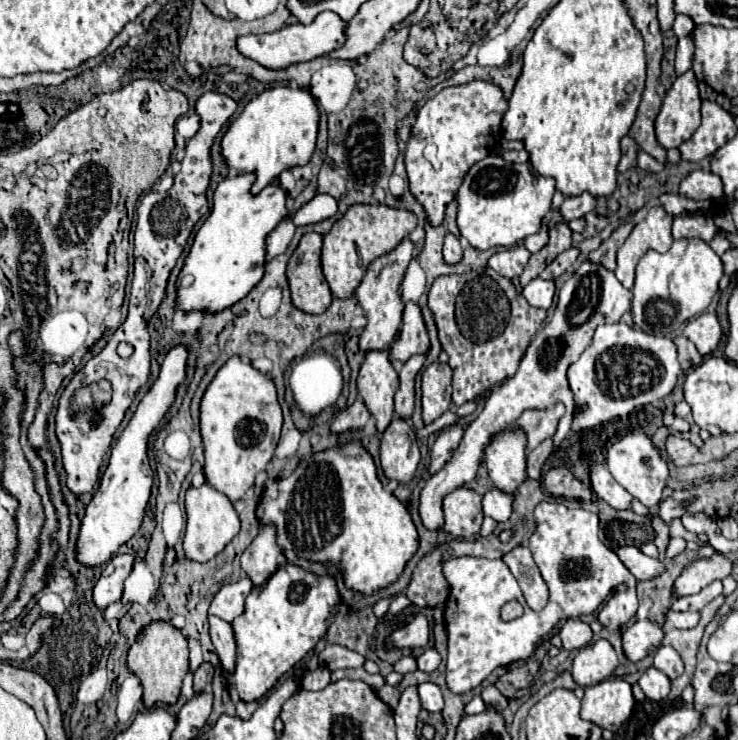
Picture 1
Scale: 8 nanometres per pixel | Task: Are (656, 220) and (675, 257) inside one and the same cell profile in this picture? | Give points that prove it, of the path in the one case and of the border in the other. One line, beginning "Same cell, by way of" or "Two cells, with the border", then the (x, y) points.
Two cells, with the border (632, 290), (635, 269), (641, 257), (650, 250), (655, 250), (659, 253), (667, 252), (674, 240)

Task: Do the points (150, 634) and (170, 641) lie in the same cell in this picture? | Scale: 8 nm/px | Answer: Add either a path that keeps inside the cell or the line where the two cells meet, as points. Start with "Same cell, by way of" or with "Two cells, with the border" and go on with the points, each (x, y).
Same cell, by way of (163, 633)

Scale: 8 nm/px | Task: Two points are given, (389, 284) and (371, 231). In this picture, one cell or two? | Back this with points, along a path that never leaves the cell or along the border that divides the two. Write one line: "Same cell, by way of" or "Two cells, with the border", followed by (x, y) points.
Two cells, with the border (355, 294), (361, 279), (365, 276), (367, 267), (377, 257), (393, 251), (403, 239), (408, 238)

